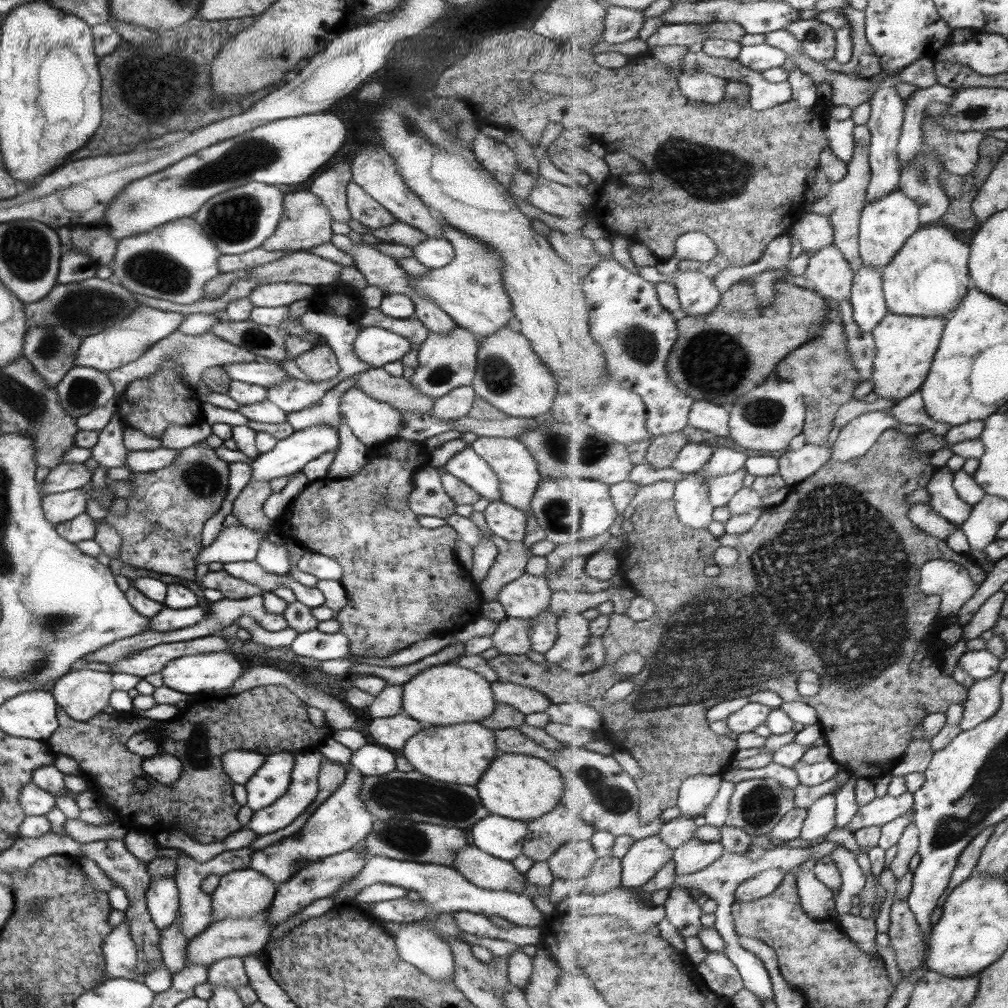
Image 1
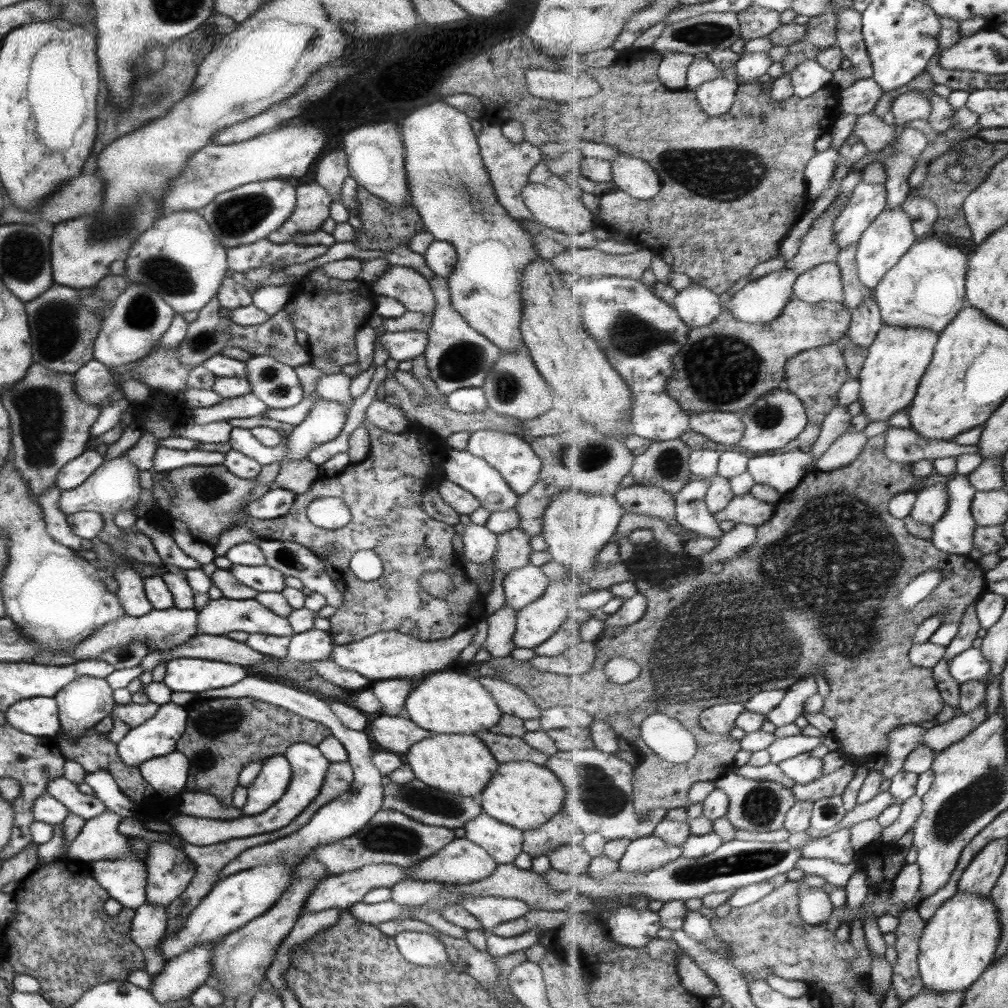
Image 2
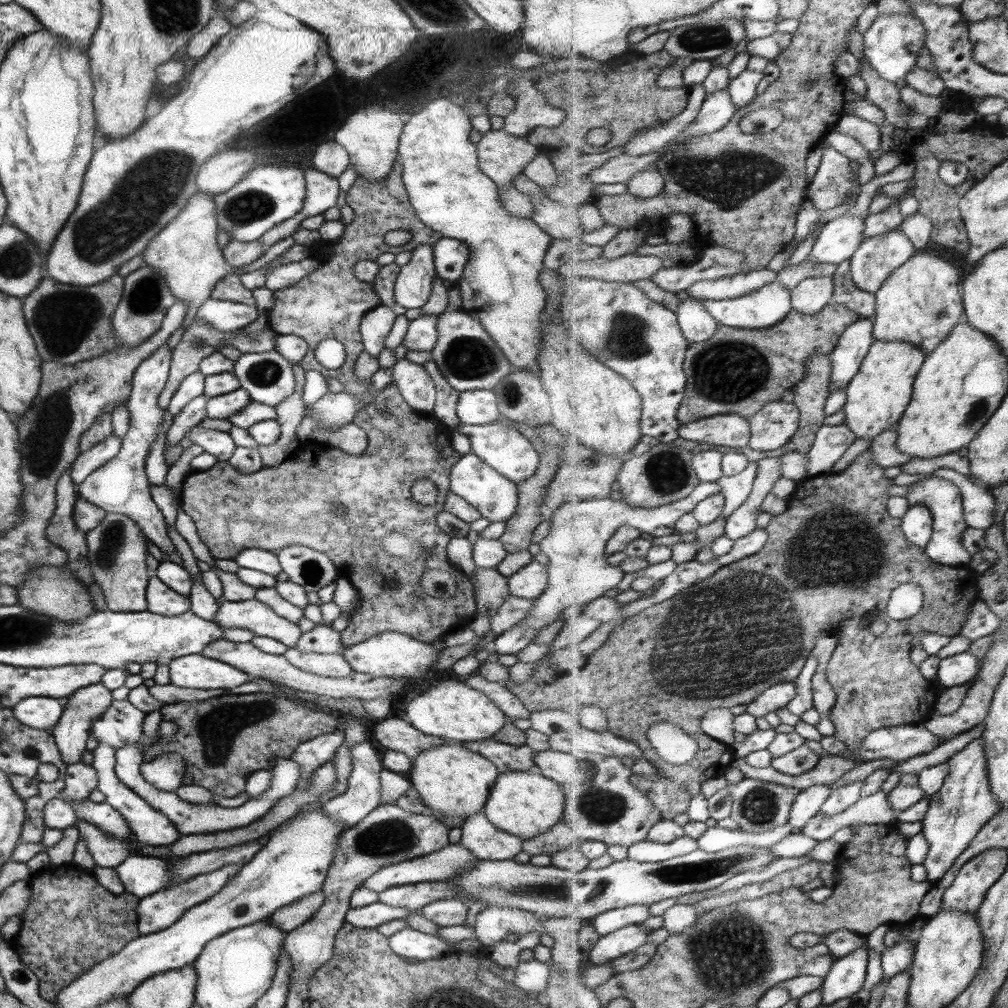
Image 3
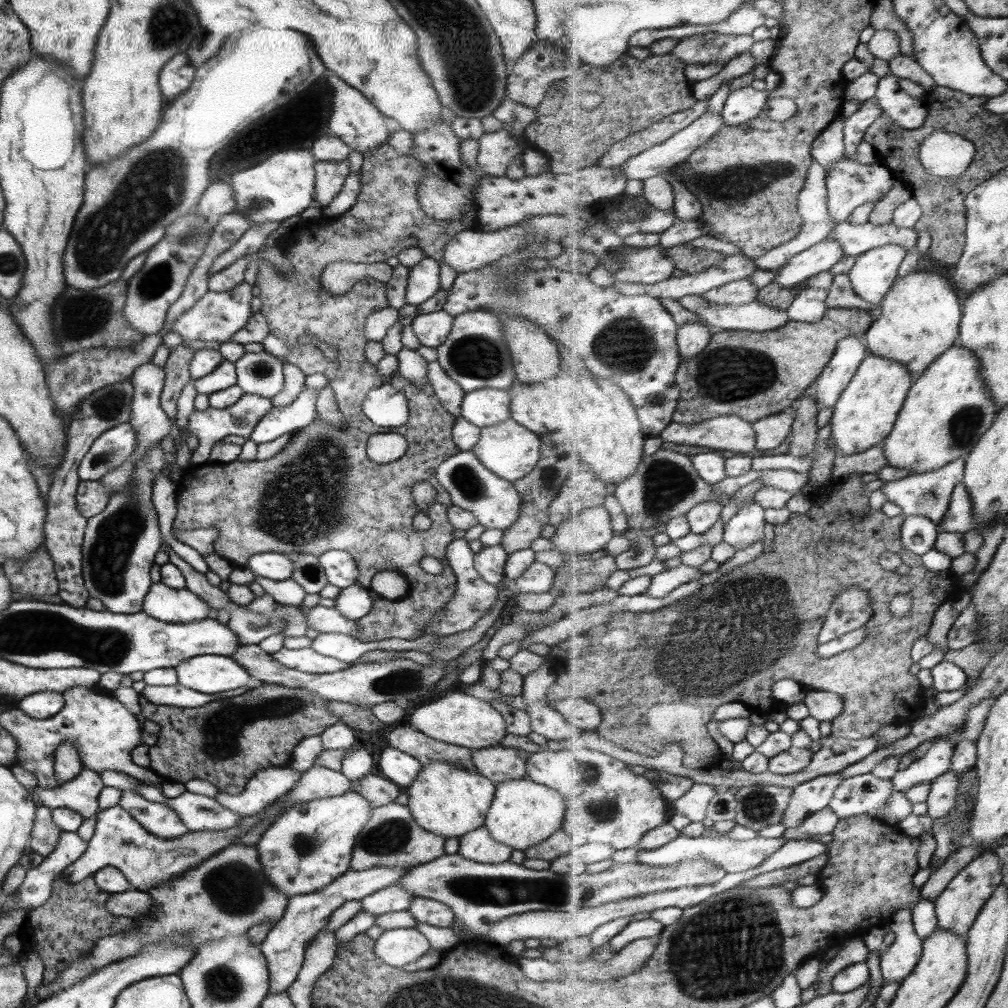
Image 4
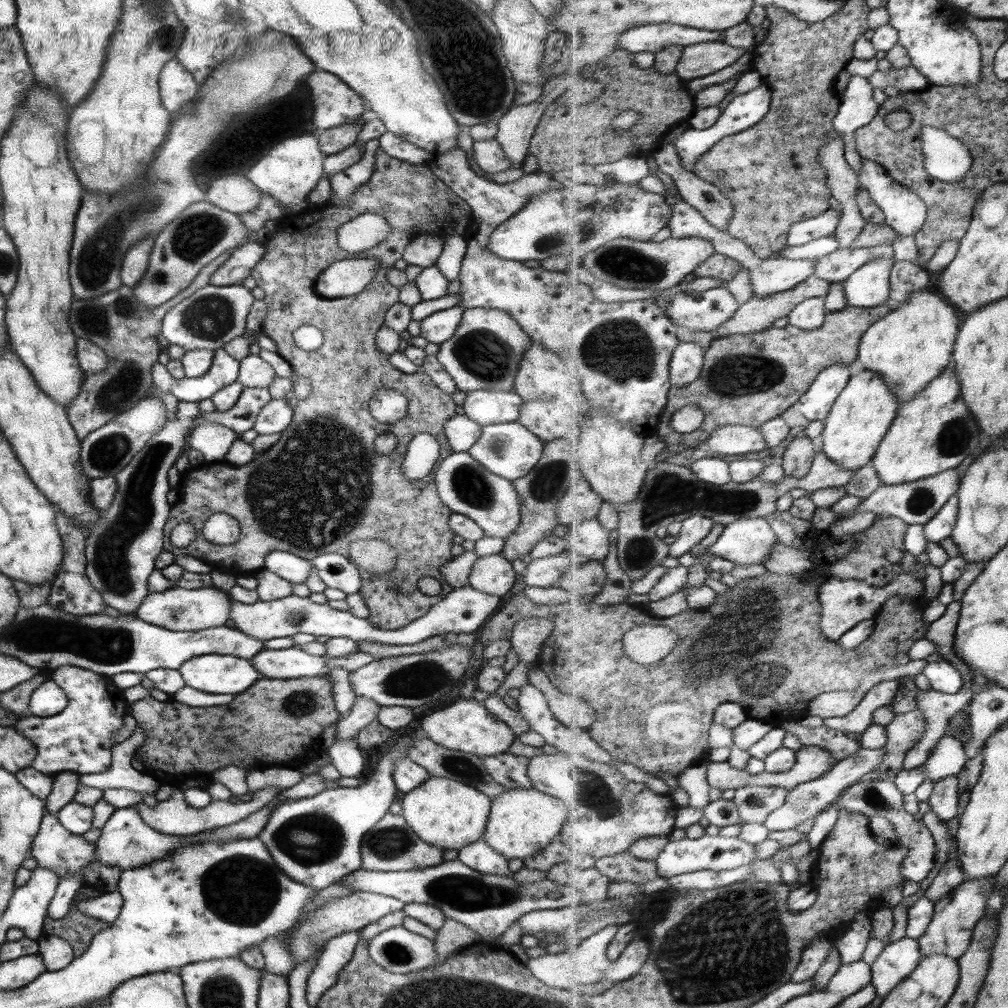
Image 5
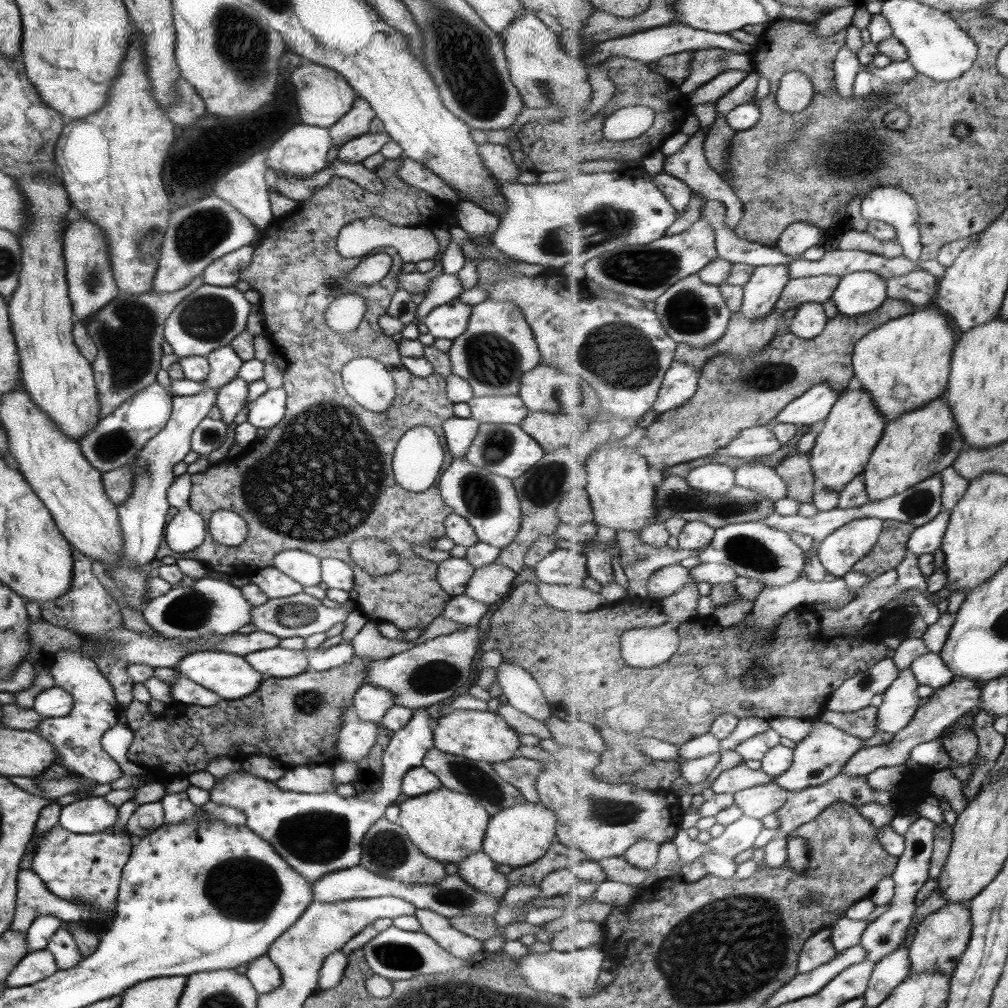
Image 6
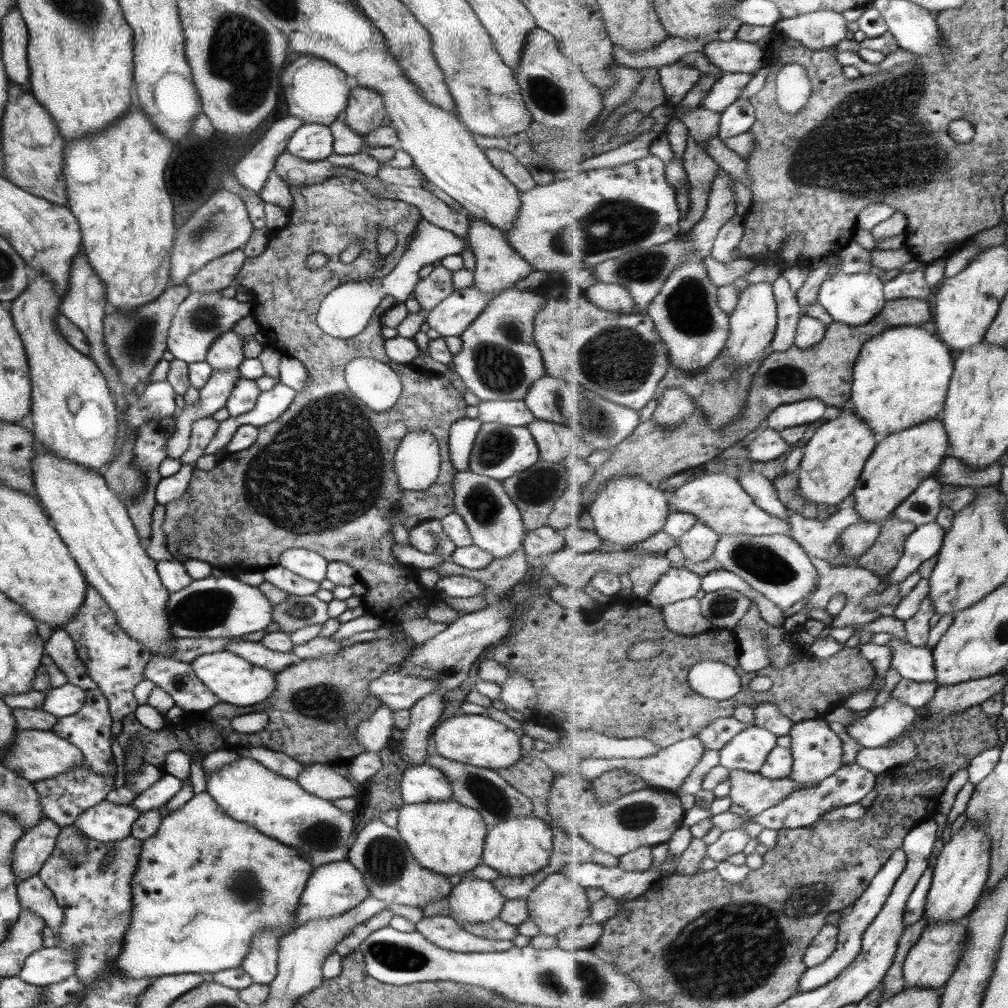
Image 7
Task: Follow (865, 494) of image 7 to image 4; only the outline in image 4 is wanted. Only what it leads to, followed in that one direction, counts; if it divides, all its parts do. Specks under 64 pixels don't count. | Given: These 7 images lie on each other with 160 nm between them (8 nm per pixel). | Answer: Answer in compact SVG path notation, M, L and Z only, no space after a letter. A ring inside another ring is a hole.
M957 343L915 378L891 434L881 444L890 466L906 468L913 475L925 474L972 452L999 413L981 376L981 361Z

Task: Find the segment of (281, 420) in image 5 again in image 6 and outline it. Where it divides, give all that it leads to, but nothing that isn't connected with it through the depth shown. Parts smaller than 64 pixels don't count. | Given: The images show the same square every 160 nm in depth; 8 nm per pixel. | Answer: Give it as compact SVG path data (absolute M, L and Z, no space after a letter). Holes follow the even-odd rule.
M284 388L267 389L247 404L246 421L256 429L268 429L275 426L286 410L286 392Z

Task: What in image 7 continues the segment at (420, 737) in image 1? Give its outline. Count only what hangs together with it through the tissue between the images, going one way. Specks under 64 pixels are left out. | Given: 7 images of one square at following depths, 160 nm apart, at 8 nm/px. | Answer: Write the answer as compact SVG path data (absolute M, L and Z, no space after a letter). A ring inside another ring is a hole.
M423 802L404 804L398 808L394 828L406 844L412 859L421 868L448 878L453 874L464 874L481 864L484 838L488 829L482 816L472 808L458 802Z

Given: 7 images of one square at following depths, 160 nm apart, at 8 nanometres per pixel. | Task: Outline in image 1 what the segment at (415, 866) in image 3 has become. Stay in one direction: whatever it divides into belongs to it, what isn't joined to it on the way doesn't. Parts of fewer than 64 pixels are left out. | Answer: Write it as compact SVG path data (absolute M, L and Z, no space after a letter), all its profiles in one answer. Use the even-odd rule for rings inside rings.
M467 843L463 850L459 850L451 867L476 888L493 891L503 890L523 895L524 875L515 871L510 862L493 858L493 856L481 852L475 845Z

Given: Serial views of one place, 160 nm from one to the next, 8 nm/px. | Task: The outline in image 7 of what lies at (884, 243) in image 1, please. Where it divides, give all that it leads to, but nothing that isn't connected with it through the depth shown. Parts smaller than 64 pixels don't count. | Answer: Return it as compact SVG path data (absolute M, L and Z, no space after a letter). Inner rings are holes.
M873 273L837 274L822 282L817 301L837 322L861 326L873 320L888 303L884 293L885 286L884 279Z

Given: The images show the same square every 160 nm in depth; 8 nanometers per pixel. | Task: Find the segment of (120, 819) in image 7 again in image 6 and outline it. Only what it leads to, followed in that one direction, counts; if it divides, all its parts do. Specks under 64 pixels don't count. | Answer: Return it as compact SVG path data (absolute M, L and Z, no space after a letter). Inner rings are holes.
M93 795L62 806L57 825L73 834L103 833L108 828L113 830L117 815L116 806Z

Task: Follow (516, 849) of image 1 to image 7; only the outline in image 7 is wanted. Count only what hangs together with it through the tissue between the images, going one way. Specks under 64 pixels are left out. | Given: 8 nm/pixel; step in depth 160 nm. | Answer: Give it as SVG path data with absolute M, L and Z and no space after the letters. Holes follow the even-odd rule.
M463 876L448 894L448 917L458 925L481 924L498 918L505 898L493 889L491 881Z

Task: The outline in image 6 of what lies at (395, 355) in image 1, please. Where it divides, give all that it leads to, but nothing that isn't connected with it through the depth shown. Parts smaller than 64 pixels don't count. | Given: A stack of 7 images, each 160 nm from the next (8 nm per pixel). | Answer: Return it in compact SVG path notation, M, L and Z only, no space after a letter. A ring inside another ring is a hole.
M453 299L430 310L421 323L434 339L453 340L465 332L471 311L472 306Z

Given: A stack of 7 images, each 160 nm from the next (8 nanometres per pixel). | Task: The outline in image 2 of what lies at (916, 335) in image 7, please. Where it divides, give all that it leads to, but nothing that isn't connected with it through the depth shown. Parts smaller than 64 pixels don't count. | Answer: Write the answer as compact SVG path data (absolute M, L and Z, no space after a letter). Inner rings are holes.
M934 237L918 241L899 265L894 267L874 289L884 323L891 326L918 326L942 333L967 306L966 279L970 256Z

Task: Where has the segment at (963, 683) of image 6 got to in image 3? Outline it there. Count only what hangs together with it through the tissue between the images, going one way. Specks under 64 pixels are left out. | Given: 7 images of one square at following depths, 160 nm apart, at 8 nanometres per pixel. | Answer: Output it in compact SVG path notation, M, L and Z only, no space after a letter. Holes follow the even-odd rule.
M815 785L803 789L795 799L789 824L798 829L807 826L809 821L820 812L831 793L831 785Z

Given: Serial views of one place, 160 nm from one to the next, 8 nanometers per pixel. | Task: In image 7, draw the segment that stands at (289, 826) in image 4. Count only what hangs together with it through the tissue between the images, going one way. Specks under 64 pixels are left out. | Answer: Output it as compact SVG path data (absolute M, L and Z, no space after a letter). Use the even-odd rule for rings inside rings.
M433 692L422 696L410 708L410 721L403 730L399 754L409 764L421 764L425 758L427 738L431 736L431 728L439 722L443 712L442 694ZM240 758L220 766L213 772L204 772L205 792L237 822L244 822L256 828L261 834L279 841L302 852L312 868L322 864L345 860L355 832L351 811L339 810L331 801L317 798L305 792L297 781L279 776L279 773L267 770L262 764L251 758Z

